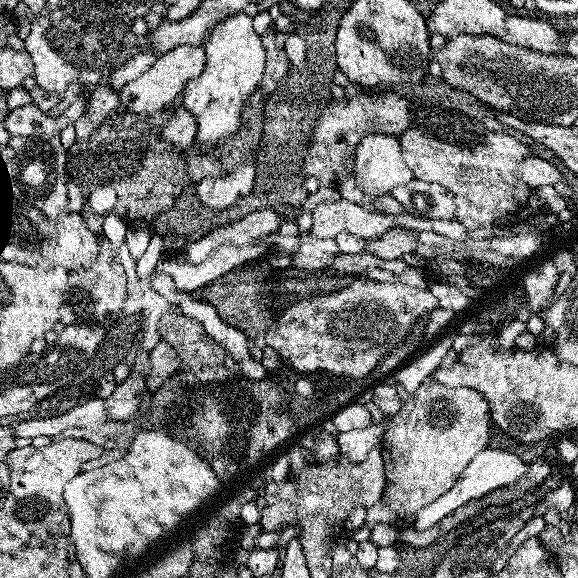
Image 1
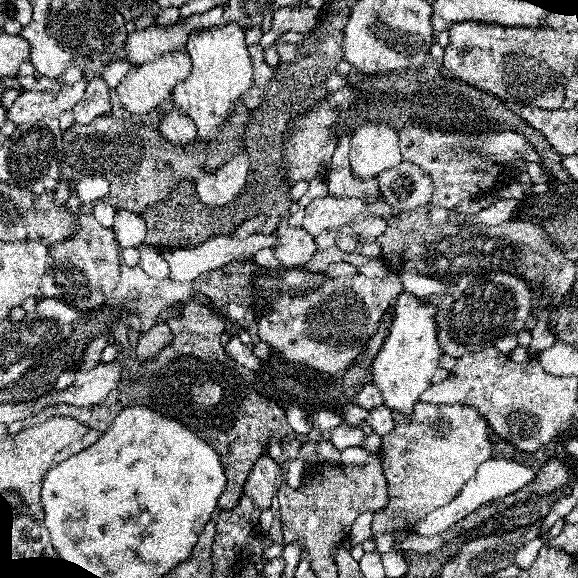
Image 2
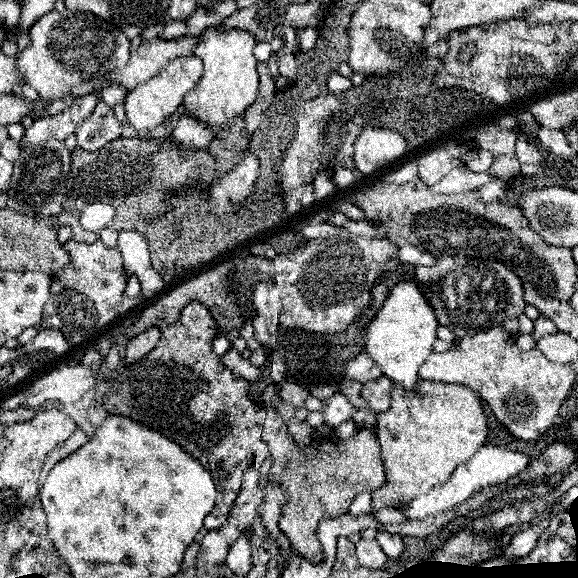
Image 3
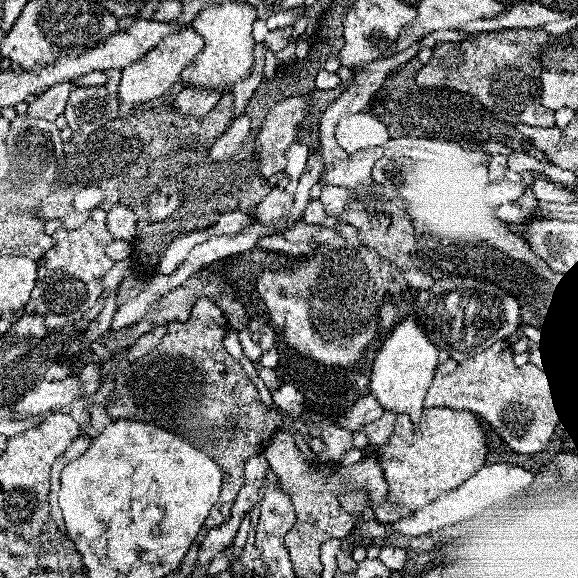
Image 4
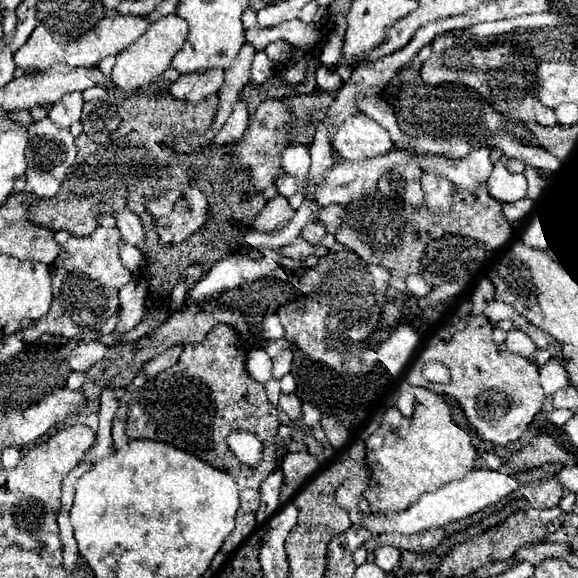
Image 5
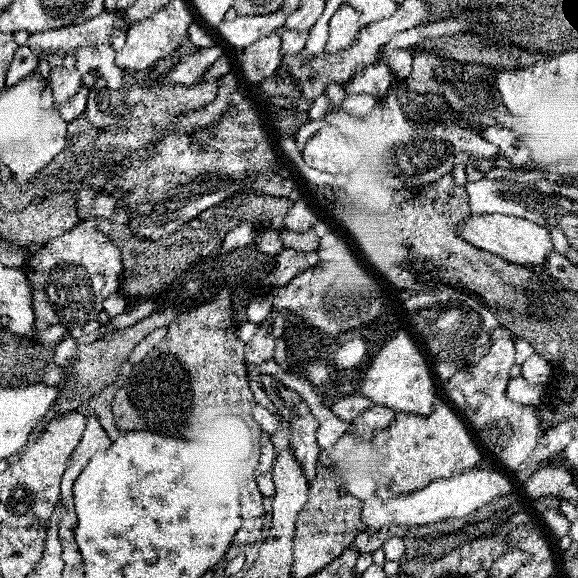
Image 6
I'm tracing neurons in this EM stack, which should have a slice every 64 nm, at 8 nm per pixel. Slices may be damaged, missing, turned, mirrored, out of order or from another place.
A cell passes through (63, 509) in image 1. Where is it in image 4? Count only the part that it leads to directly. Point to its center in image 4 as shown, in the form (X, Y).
(14, 540)

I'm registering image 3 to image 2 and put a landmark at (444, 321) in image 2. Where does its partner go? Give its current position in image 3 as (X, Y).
(446, 295)

